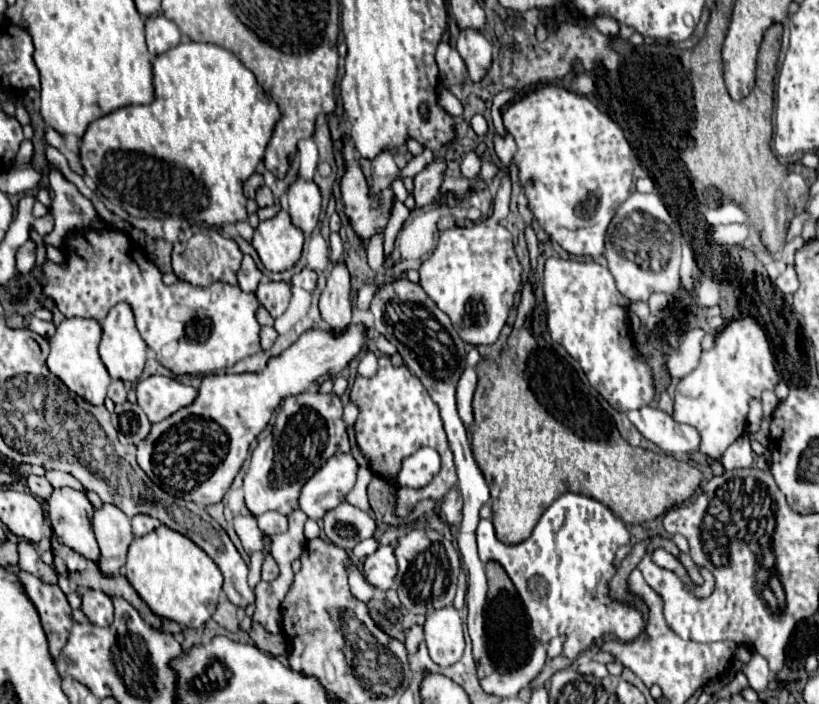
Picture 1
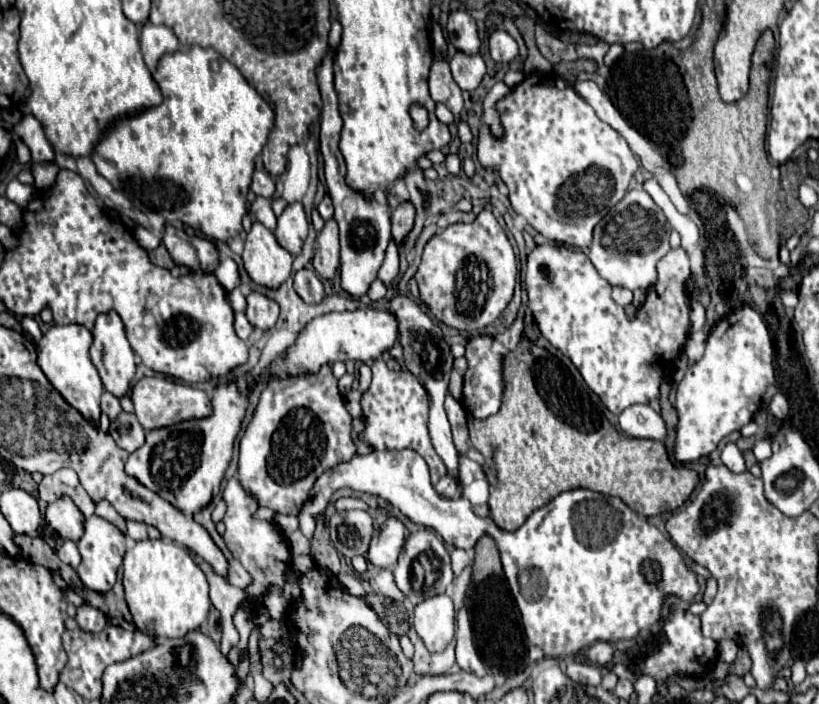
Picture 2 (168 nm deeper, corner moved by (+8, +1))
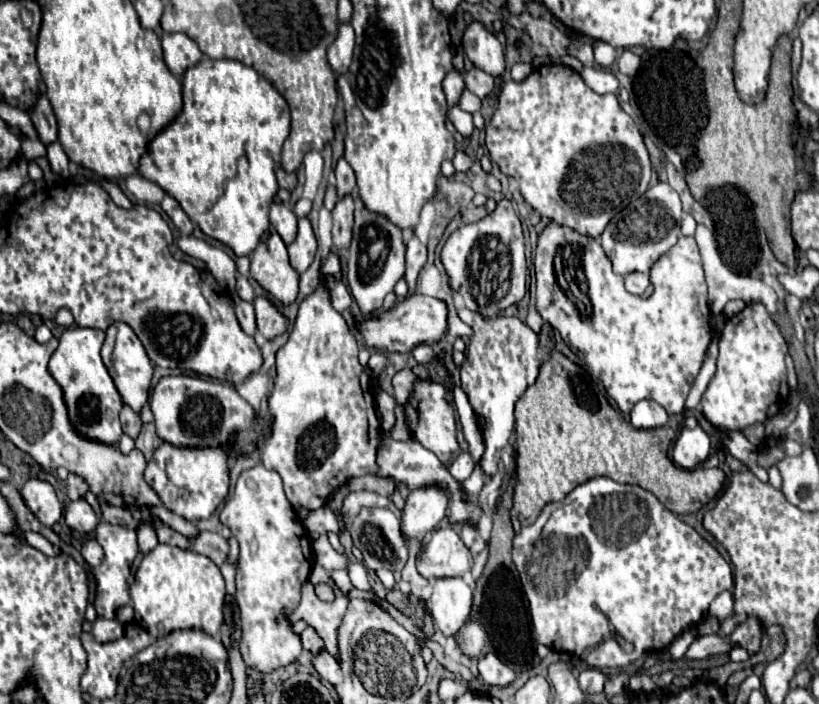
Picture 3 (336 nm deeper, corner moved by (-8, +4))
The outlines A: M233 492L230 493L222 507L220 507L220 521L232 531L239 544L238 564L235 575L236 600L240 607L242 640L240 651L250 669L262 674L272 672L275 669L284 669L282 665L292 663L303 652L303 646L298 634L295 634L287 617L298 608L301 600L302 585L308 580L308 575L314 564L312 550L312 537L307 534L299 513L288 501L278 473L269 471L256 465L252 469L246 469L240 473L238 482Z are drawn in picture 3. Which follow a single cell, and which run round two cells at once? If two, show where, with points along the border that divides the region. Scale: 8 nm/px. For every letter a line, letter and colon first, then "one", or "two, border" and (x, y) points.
A: one

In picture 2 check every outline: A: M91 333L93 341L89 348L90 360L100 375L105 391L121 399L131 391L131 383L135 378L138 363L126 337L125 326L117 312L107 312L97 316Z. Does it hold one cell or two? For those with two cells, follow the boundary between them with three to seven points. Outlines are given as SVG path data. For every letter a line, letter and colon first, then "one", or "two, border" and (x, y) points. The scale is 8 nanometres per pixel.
A: one

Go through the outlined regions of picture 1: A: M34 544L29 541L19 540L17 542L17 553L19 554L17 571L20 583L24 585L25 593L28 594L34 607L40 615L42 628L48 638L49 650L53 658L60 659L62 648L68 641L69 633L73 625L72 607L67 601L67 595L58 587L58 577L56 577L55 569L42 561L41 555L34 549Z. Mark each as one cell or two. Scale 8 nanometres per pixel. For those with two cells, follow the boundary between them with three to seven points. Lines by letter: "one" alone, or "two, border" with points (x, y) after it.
A: two, border (19, 570), (30, 572), (44, 582), (56, 585)

